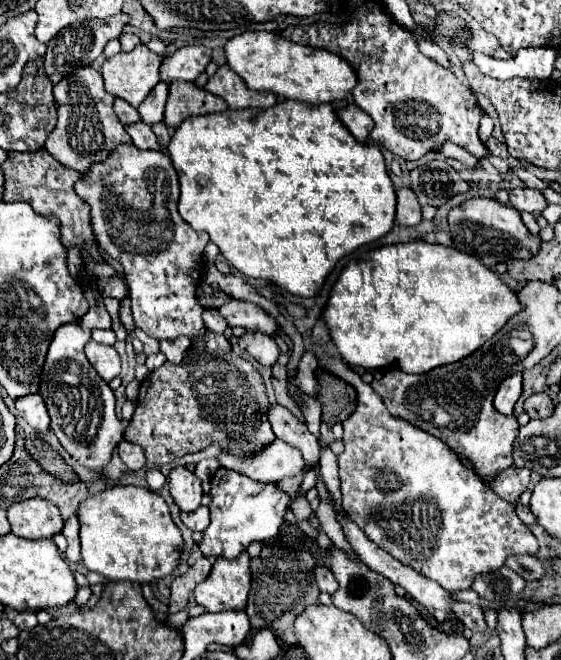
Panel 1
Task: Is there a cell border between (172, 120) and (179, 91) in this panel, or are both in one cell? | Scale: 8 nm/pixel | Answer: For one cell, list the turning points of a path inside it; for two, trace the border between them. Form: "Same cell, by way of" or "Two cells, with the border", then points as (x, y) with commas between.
Same cell, by way of (172, 106)

